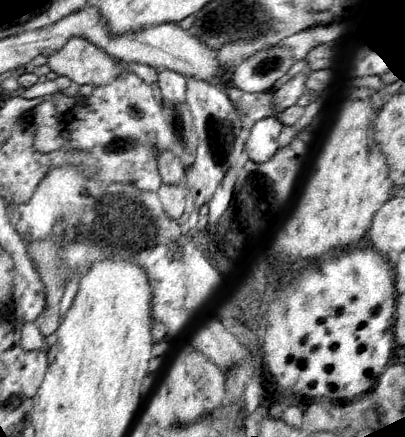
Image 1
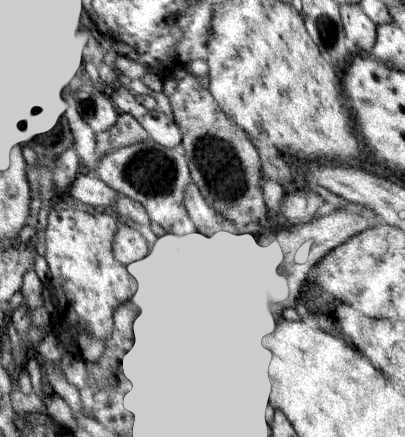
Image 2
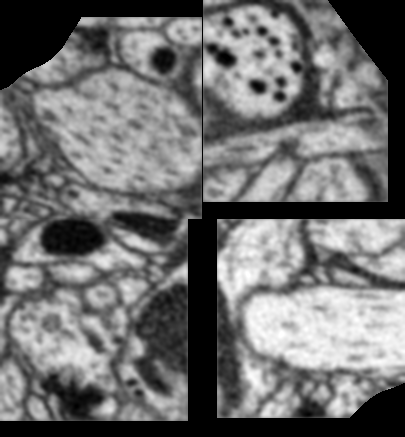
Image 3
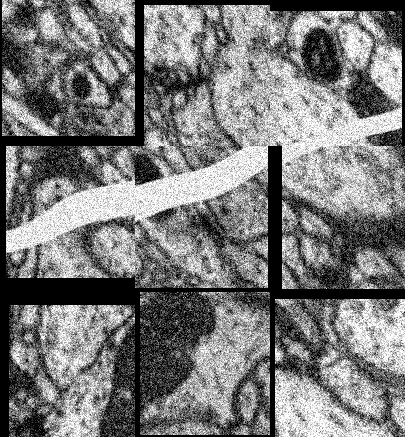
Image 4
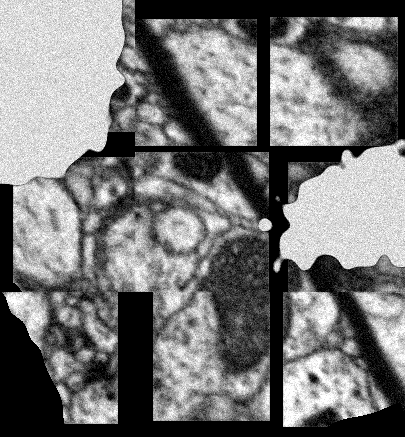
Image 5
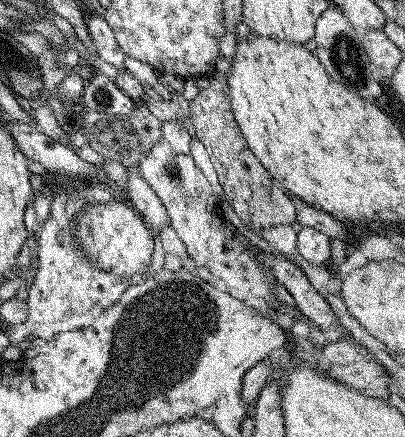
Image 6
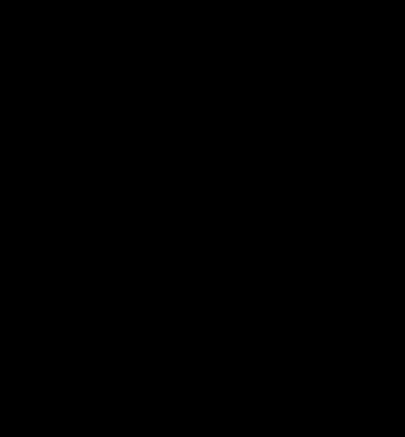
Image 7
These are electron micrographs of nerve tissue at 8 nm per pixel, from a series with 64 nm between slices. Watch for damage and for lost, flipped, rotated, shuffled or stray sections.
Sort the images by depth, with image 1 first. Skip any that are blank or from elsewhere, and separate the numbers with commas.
1, 3, 2, 5, 4, 6

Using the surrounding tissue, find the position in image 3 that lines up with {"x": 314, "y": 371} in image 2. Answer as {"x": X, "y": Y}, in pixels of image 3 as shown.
{"x": 356, "y": 320}

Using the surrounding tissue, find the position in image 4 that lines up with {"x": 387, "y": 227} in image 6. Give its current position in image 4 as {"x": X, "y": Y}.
{"x": 391, "y": 244}

